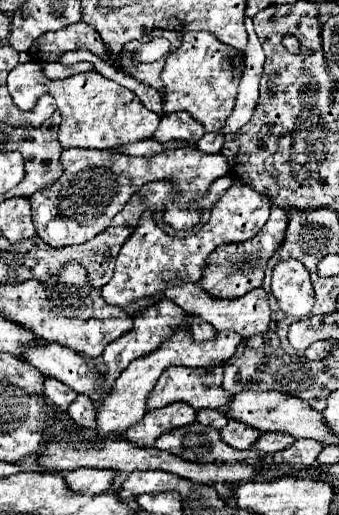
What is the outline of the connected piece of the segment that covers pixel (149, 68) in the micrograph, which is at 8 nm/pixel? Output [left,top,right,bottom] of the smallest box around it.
[122,54,164,94]

